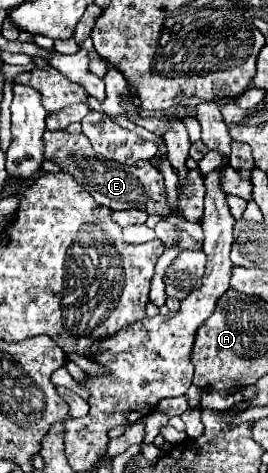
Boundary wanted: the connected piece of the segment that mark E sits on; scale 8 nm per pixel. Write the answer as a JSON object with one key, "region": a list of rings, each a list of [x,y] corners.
{"region":[[[44,131],[44,155],[48,161],[54,161],[62,171],[70,173],[94,199],[96,203],[110,209],[144,209],[148,215],[158,213],[160,217],[170,215],[170,207],[166,203],[164,177],[158,169],[150,165],[150,161],[140,161],[132,167],[112,161],[100,161],[92,155],[92,143],[86,135],[72,135],[66,131]]]}

